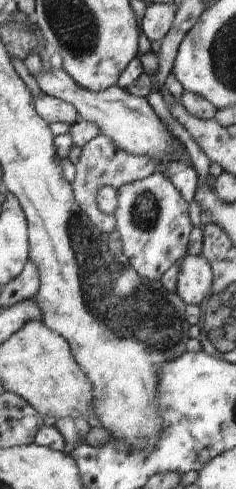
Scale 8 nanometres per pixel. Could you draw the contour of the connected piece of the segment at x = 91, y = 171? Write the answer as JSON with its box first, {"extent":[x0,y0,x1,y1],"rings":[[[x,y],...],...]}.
{"extent":[73,134,158,234],"rings":[[[102,134],[96,135],[89,140],[81,150],[78,162],[76,162],[76,174],[73,185],[74,198],[81,206],[81,209],[88,215],[88,218],[97,226],[102,233],[110,234],[115,229],[115,216],[105,215],[97,207],[97,194],[104,185],[114,186],[118,189],[126,183],[131,183],[156,171],[158,161],[146,155],[131,155],[121,148],[116,148],[112,141]]]}

